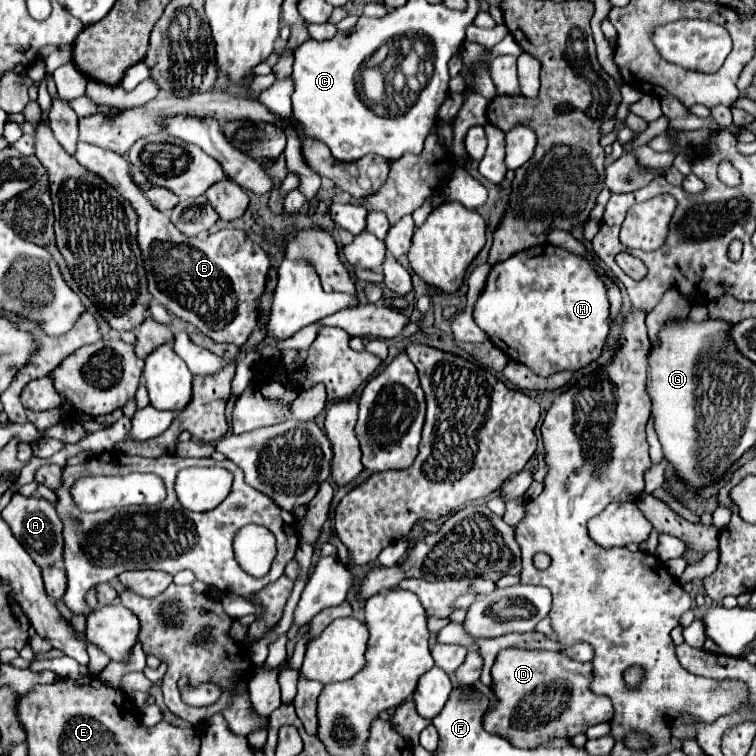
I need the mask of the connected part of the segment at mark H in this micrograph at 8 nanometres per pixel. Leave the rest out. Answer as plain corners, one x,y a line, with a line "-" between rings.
539,245
493,265
487,285
475,303
473,319
509,359
527,365
539,377
551,377
559,371
577,371
601,355
609,333
609,307
607,287
585,259
561,247

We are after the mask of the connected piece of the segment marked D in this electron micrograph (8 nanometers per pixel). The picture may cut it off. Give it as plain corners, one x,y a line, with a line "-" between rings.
501,651
491,669
491,693
497,705
485,713
483,727
509,739
515,747
535,749
553,739
575,737
591,725
611,721
611,701
591,695
587,689
589,679
591,665
571,661
561,651

